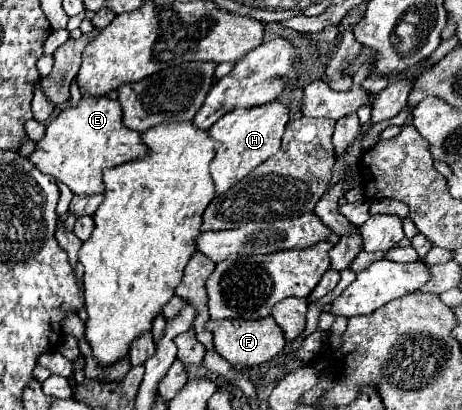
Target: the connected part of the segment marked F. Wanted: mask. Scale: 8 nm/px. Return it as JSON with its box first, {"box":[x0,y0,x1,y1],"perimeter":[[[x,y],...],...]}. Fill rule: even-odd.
{"box":[206,317,286,369],"perimeter":[[[272,317],[258,319],[258,321],[242,321],[242,319],[214,321],[214,319],[210,319],[206,323],[206,329],[214,335],[216,351],[234,367],[252,369],[252,367],[276,357],[286,345],[286,339],[284,339],[282,331],[278,329],[278,323]]]}

